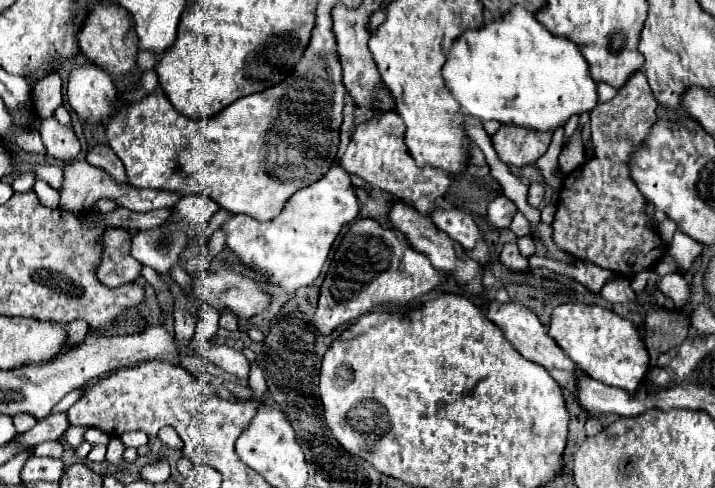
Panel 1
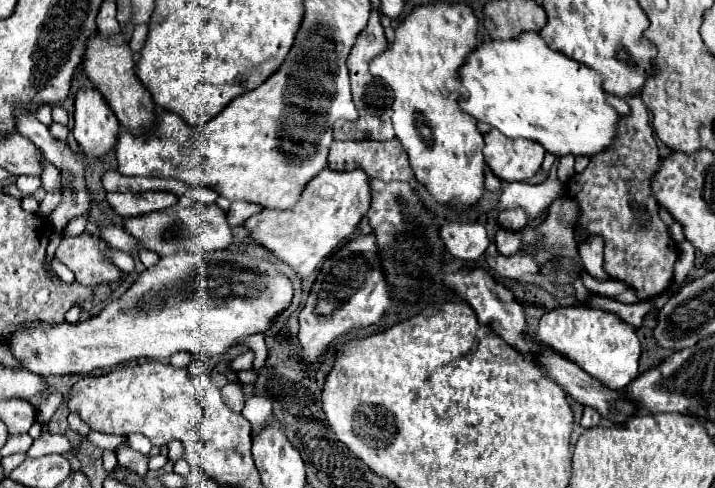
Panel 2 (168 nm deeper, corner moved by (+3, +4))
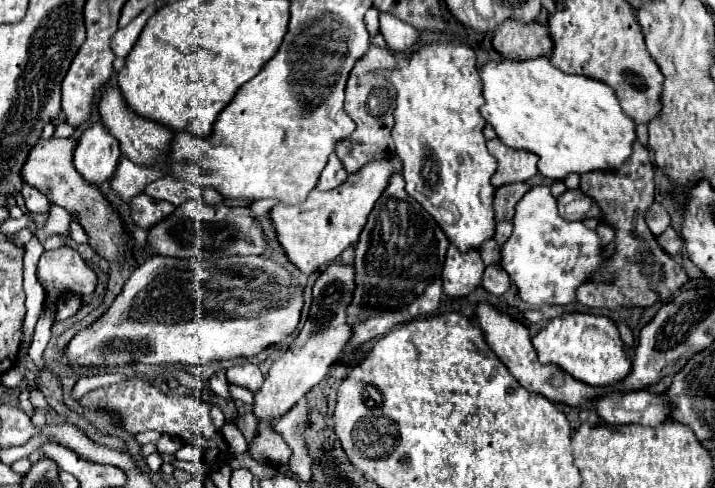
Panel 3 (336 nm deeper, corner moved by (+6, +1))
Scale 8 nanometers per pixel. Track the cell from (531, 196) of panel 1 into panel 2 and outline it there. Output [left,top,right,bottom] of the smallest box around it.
[498,209,528,231]

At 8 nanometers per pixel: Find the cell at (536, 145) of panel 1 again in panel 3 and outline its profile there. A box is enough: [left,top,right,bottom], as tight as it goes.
[487,138,537,188]

